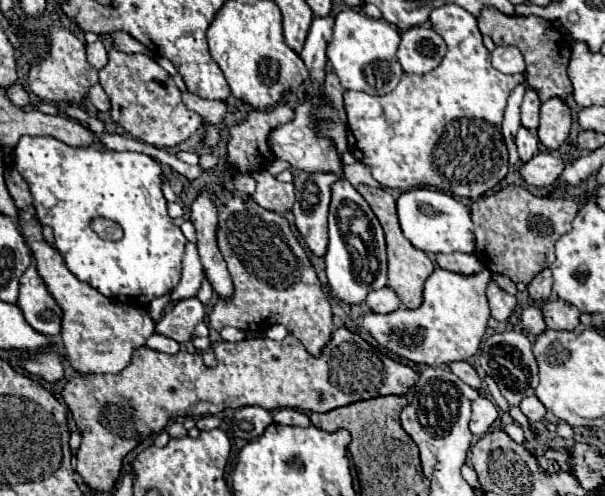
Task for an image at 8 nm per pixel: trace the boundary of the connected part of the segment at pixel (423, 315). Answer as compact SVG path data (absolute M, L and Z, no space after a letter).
M483 267L479 273L461 275L445 269L435 269L425 281L423 305L419 309L397 309L387 315L367 313L363 327L389 353L413 363L443 365L451 361L467 361L479 351L481 337L489 321L489 303L485 289L491 281L491 271Z

